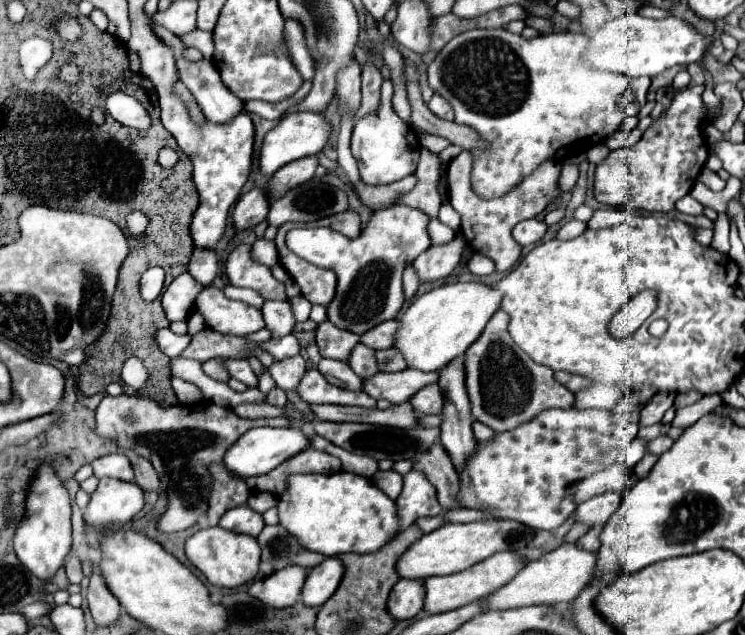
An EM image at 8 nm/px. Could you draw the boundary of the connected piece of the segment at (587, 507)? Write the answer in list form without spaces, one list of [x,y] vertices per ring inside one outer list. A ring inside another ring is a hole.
[[[604,492],[599,496],[593,496],[581,506],[577,506],[577,522],[585,522],[591,528],[607,524],[609,516],[619,508],[619,504],[621,504],[619,492]]]

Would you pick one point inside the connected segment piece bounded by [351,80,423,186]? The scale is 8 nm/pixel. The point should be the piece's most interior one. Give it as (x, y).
(386, 149)

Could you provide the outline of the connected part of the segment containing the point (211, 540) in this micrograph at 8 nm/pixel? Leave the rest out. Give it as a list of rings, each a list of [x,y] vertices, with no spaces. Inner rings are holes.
[[[221,526],[201,528],[185,542],[185,554],[189,562],[213,584],[221,588],[237,588],[241,584],[251,582],[259,570],[259,556],[261,548],[253,536],[237,534],[223,530]]]

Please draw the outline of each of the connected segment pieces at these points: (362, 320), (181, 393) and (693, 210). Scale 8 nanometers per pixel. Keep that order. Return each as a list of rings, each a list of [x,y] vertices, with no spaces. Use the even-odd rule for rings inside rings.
[[[399,204],[399,206],[389,206],[385,210],[373,212],[367,222],[367,228],[353,240],[347,236],[341,236],[339,232],[335,232],[331,228],[293,228],[287,234],[287,246],[303,260],[307,260],[315,266],[321,266],[321,268],[329,268],[337,274],[337,292],[335,292],[335,298],[327,306],[327,320],[331,324],[335,324],[337,328],[343,328],[343,330],[349,330],[355,334],[365,334],[367,330],[375,328],[377,324],[381,324],[385,320],[393,320],[397,316],[397,312],[401,310],[401,306],[403,306],[403,288],[401,288],[403,270],[421,252],[425,252],[431,246],[431,240],[427,234],[427,222],[429,222],[429,216],[423,214],[421,210]]]
[[[175,376],[171,378],[171,384],[173,384],[173,390],[181,404],[195,404],[195,402],[203,400],[203,392],[195,384],[183,382],[181,378],[175,378]]]
[[[685,196],[685,198],[681,198],[679,202],[677,202],[677,206],[675,206],[679,212],[683,212],[683,214],[701,214],[703,212],[703,206],[693,198],[693,196]]]

